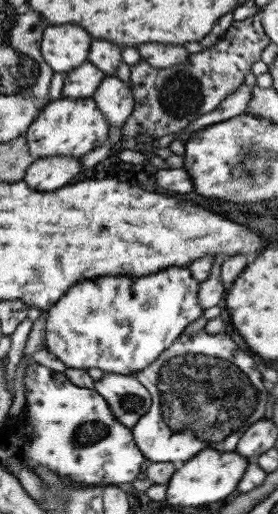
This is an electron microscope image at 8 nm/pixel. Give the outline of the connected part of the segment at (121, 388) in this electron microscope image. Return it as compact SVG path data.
M105 373L94 390L104 397L113 415L131 429L153 403L150 391L132 375Z

